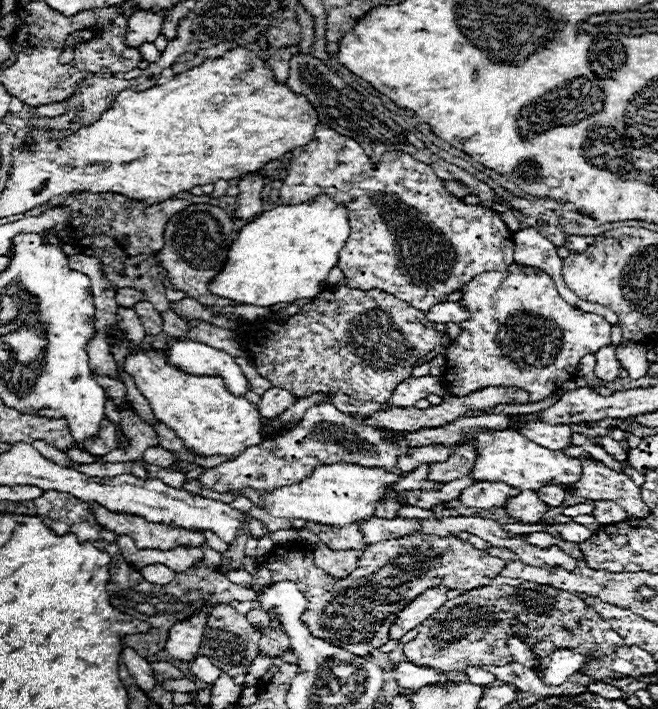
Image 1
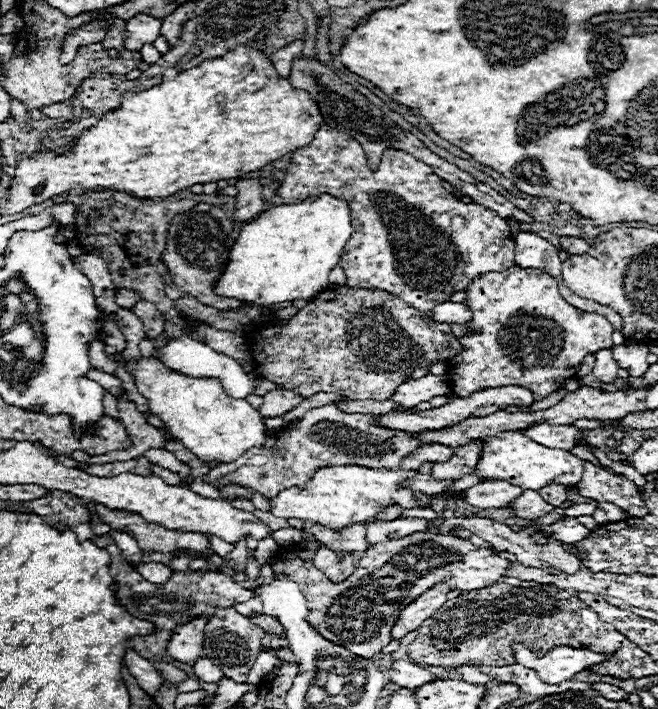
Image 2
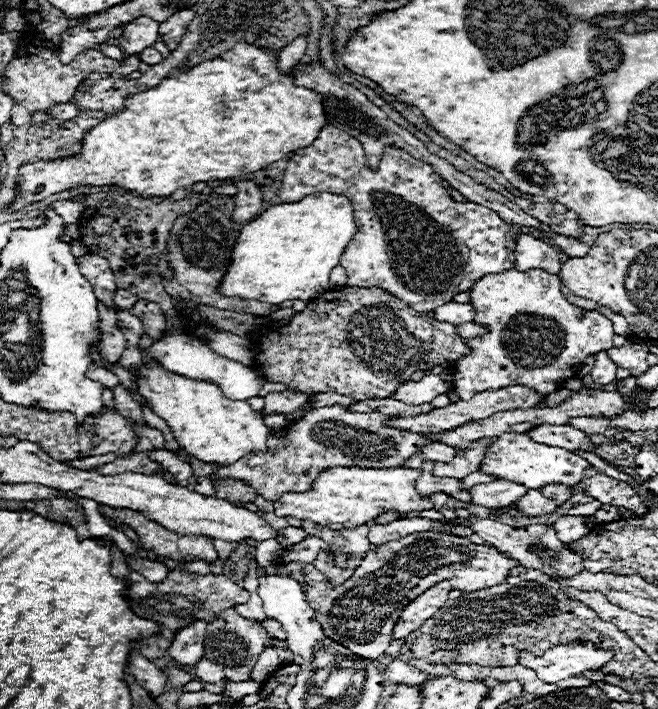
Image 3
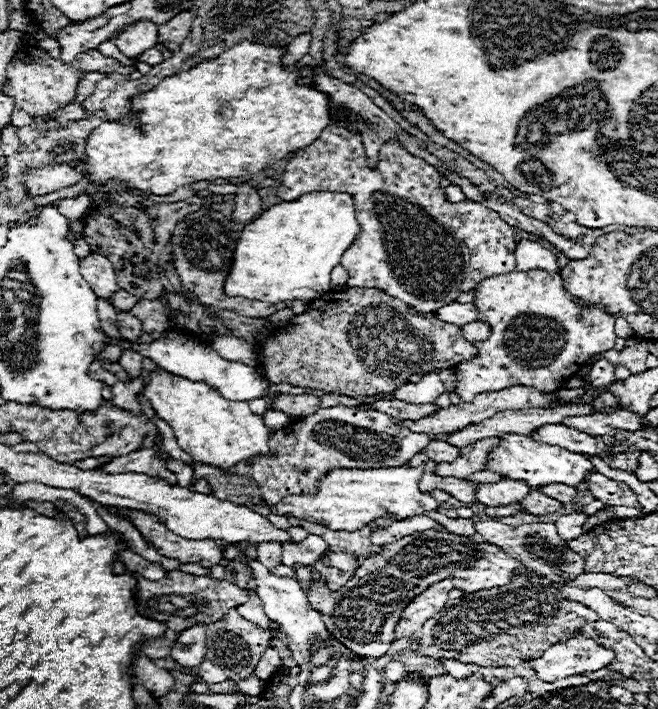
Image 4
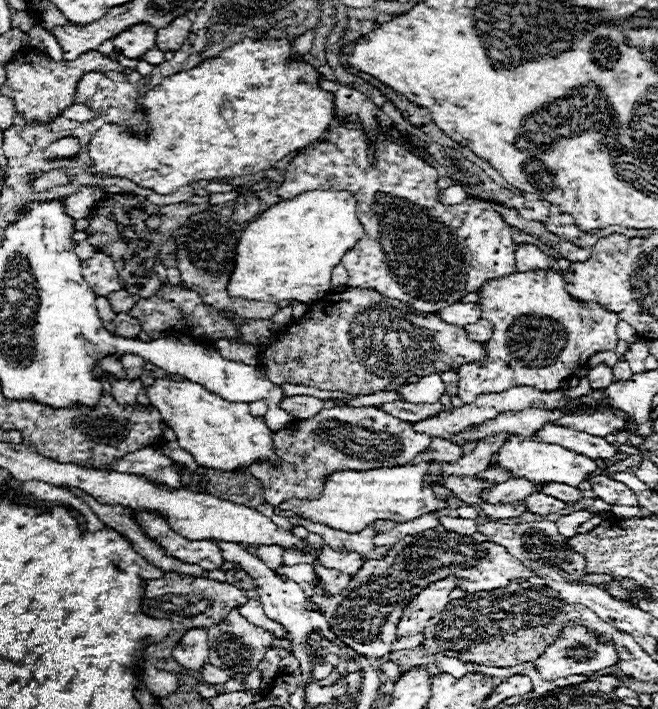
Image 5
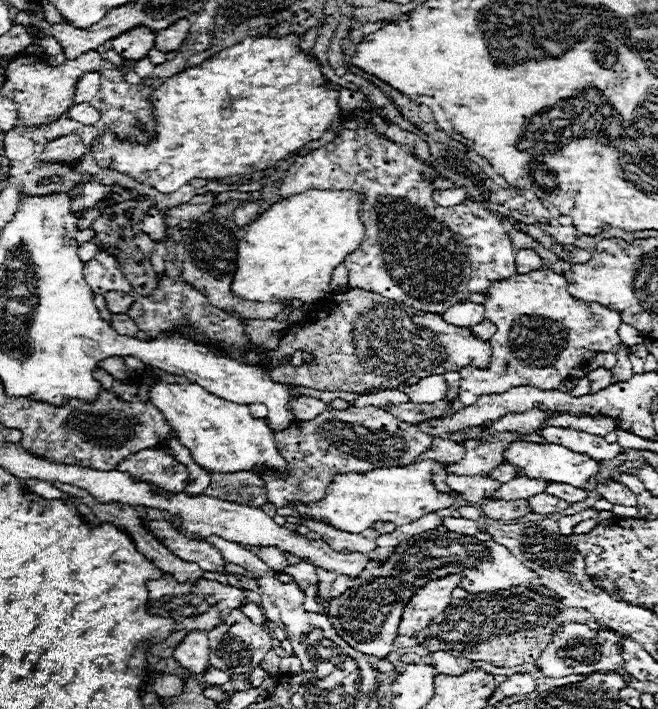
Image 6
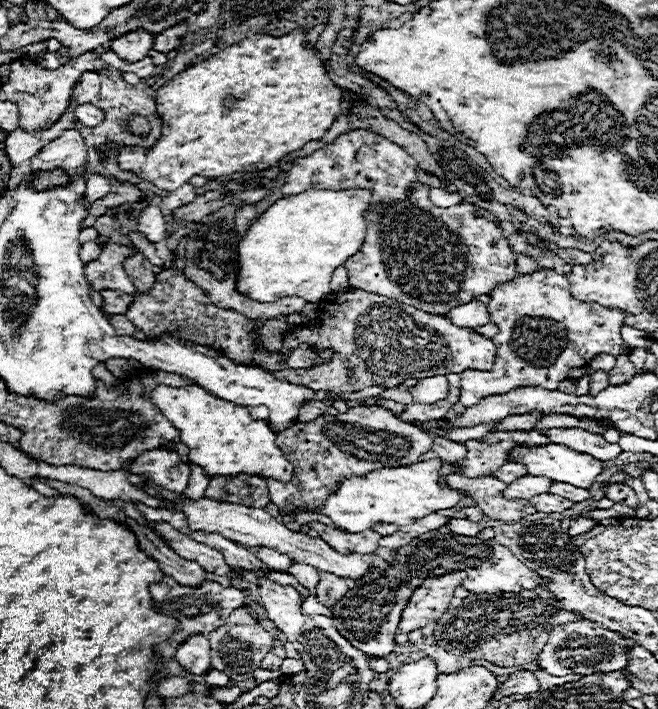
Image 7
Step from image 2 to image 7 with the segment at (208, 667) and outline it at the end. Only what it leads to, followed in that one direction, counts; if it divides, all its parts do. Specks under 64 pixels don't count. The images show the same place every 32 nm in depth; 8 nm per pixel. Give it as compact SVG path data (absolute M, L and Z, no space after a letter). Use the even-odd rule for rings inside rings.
M212 668L210 672L204 674L204 682L208 688L224 688L230 682L230 678L224 672L218 672Z

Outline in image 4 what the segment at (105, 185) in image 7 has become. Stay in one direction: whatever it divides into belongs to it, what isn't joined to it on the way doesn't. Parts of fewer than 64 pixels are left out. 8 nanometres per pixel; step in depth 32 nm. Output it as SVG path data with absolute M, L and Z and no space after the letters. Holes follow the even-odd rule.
M80 192L78 196L74 198L66 198L66 200L60 200L56 202L60 212L70 220L82 220L82 216L86 216L88 212L88 206L90 206L90 200L92 200L92 194L90 192Z

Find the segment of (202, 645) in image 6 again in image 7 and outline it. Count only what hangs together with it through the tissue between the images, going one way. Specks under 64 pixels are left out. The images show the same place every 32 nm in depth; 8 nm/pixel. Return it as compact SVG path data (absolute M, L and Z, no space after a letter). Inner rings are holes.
M202 634L190 636L174 654L174 658L190 672L190 674L206 674L212 668L208 638Z

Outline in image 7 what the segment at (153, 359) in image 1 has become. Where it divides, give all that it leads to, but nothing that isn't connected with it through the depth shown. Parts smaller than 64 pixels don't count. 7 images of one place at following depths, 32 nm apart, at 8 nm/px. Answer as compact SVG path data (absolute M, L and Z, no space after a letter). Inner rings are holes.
M196 384L184 388L158 386L150 396L154 396L162 414L180 430L180 442L190 450L190 462L200 466L206 476L248 474L280 482L292 480L294 468L276 446L276 434L268 422L252 420L246 406L216 398Z

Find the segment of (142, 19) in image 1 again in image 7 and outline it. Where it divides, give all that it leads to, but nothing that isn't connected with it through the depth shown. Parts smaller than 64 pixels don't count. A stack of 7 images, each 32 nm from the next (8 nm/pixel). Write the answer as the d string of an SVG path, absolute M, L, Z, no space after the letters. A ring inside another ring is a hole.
M138 30L138 32L128 32L126 36L120 36L118 40L112 40L110 50L118 54L118 58L122 58L124 62L132 64L148 56L148 52L152 50L152 42L154 38L148 32Z

